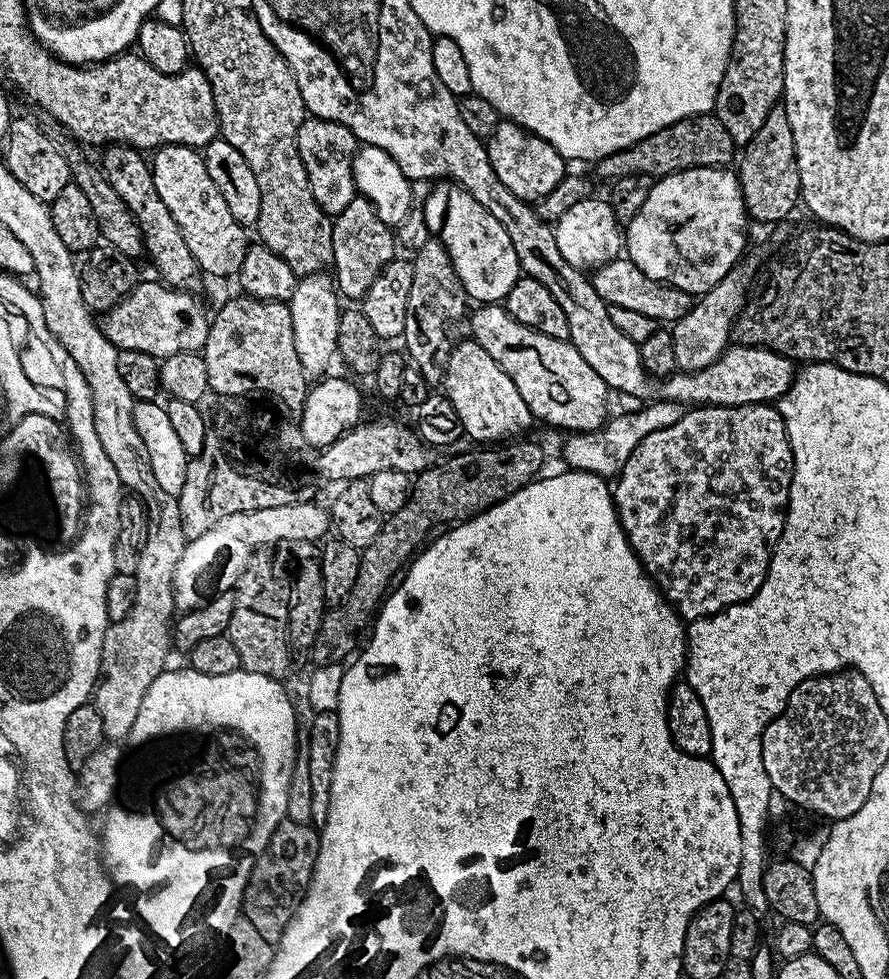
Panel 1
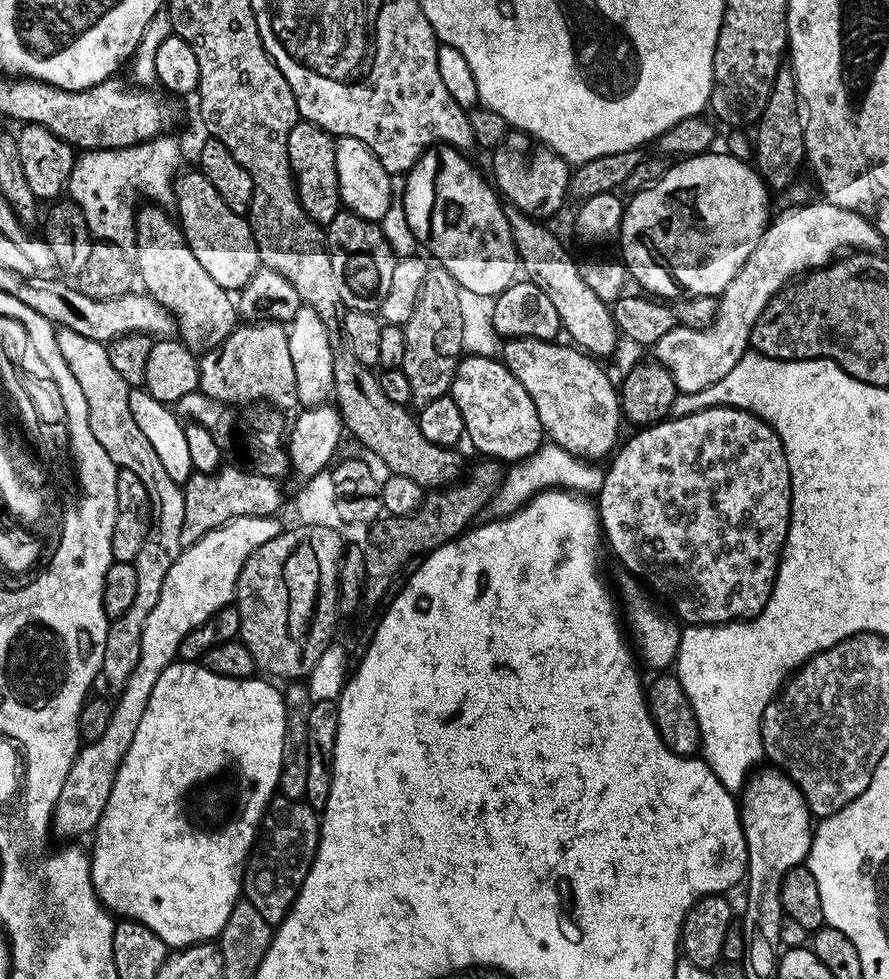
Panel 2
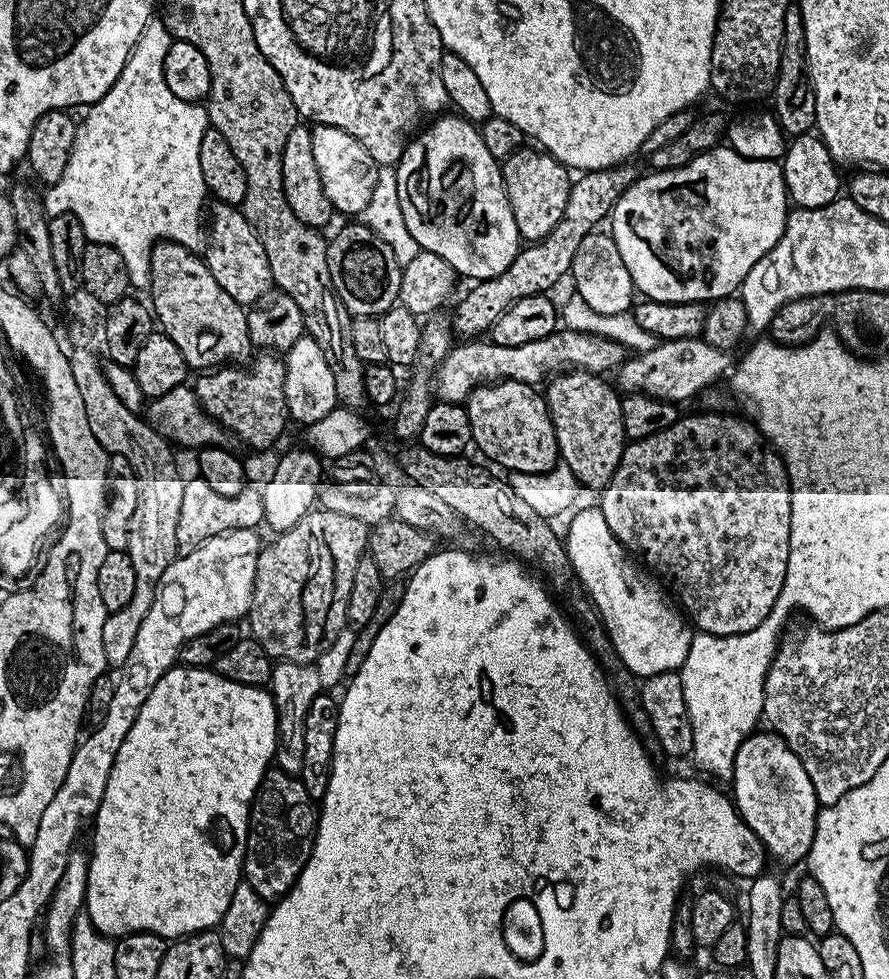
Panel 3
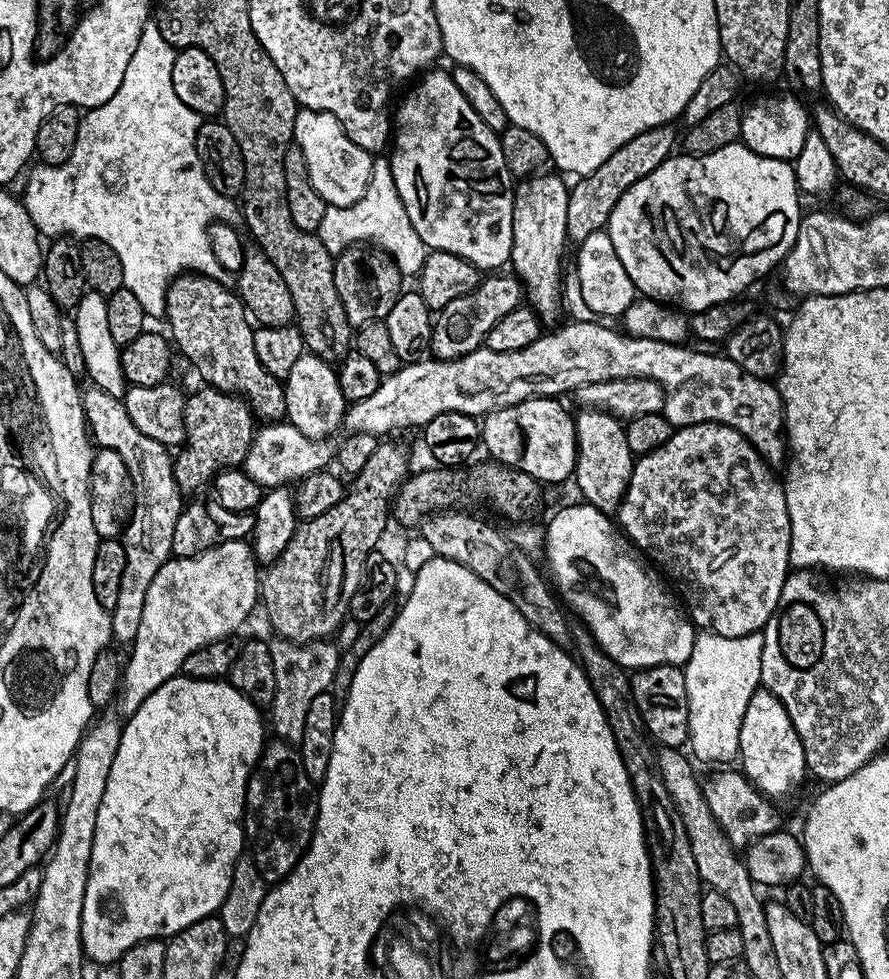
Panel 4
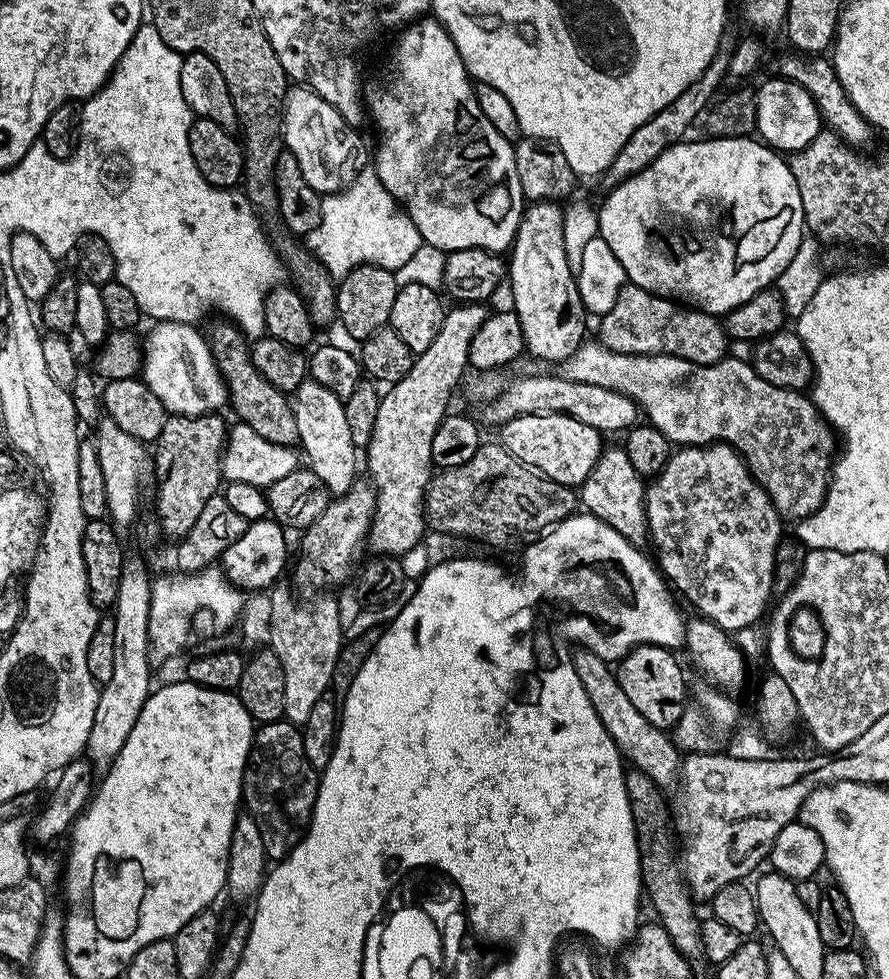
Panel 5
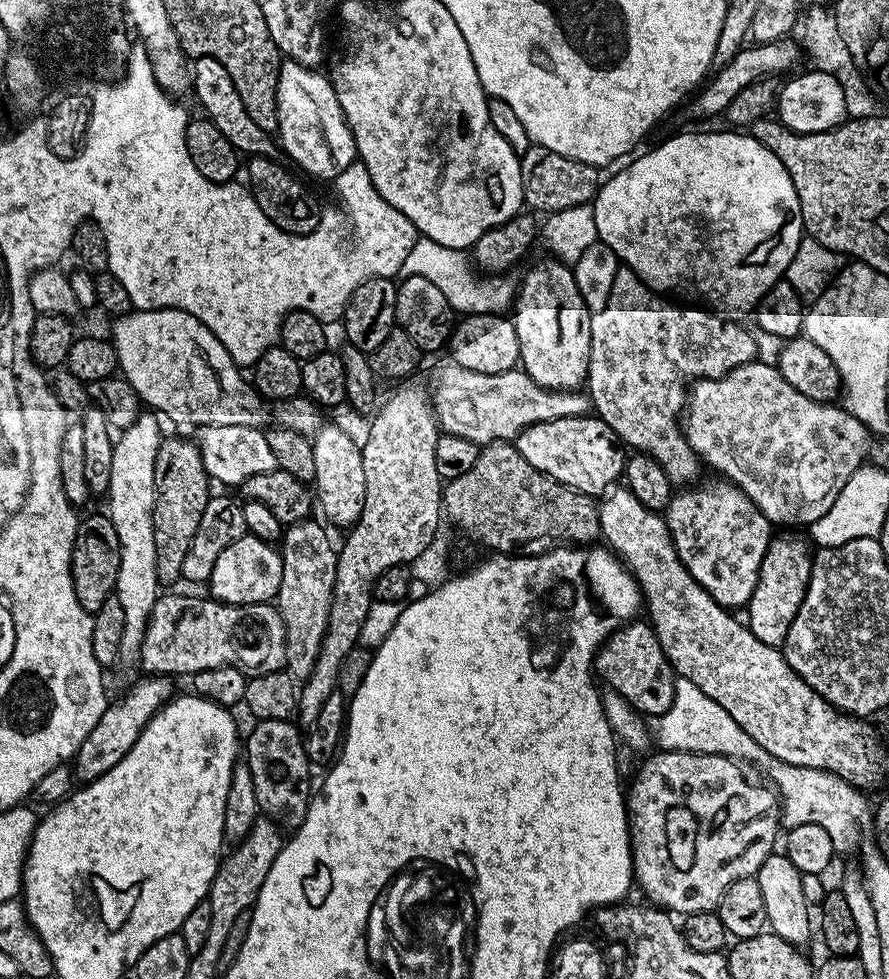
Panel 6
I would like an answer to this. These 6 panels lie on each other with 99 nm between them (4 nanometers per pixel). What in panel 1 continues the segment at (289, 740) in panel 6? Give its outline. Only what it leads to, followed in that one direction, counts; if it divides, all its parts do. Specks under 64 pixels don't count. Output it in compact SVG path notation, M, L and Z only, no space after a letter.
M285 818L274 830L264 853L254 862L246 882L242 916L257 927L266 942L275 945L280 941L290 918L294 918L298 906L304 901L319 849L320 833L312 824L299 824Z

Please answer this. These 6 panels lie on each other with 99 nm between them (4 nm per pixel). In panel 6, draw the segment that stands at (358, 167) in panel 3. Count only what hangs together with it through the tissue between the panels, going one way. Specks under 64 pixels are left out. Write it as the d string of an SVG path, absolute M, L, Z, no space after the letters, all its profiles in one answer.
M290 59L280 66L276 101L278 102L278 144L298 167L320 180L335 181L346 166L357 163L356 143L342 114L338 94L323 71L307 68Z

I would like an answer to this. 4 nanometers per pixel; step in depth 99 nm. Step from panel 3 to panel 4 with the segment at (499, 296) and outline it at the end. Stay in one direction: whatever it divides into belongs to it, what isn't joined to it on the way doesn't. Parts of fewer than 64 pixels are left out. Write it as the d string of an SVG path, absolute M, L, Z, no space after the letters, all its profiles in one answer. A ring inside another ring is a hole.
M671 123L659 124L656 128L630 138L630 142L626 142L626 146L618 146L618 150L614 150L614 154L610 154L610 158L606 158L606 162L598 166L598 170L579 177L575 181L577 184L571 185L566 206L569 241L579 242L590 238L590 234L607 229L610 214L614 206L618 206L618 198L622 198L622 194L626 194L626 190L630 190L634 182L658 170L658 166L662 166L662 162L666 162L669 156L673 155L675 148L672 147L675 144L677 147L678 132L676 136L672 127ZM488 274L481 279L480 285L470 294L462 294L462 298L454 298L454 302L446 302L444 308L435 313L432 322L431 355L438 360L457 360L484 343L486 334L490 334L494 322L498 322L510 310L521 307L526 293L521 281L515 275Z

